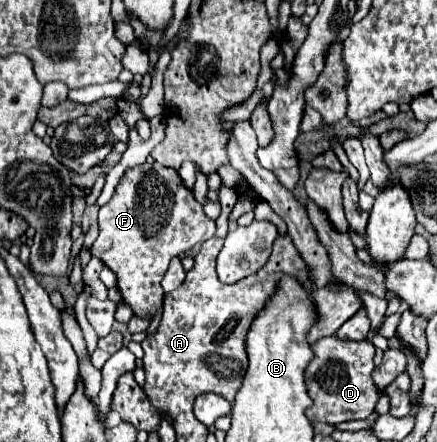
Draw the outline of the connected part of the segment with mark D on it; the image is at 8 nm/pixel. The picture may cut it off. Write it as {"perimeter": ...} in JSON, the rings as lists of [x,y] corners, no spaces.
{"perimeter":[[[323,337],[311,345],[313,359],[305,369],[305,385],[313,405],[305,411],[309,421],[323,421],[337,425],[353,419],[369,419],[379,399],[377,387],[371,379],[375,347],[371,341],[339,341],[333,337]]]}

